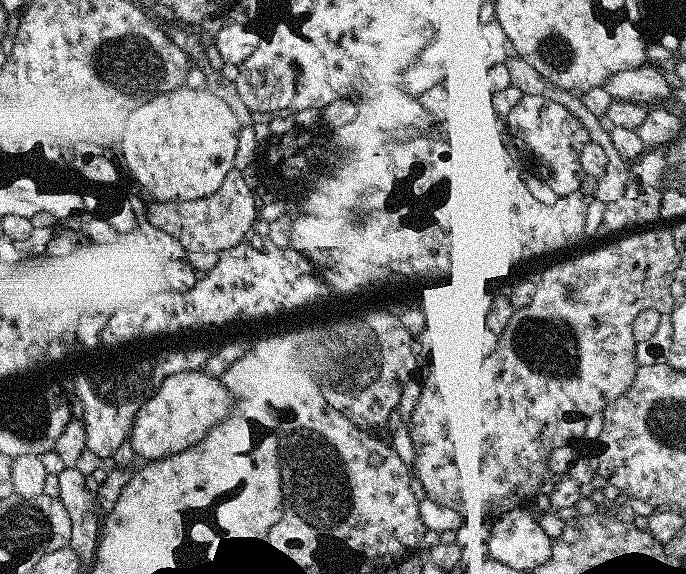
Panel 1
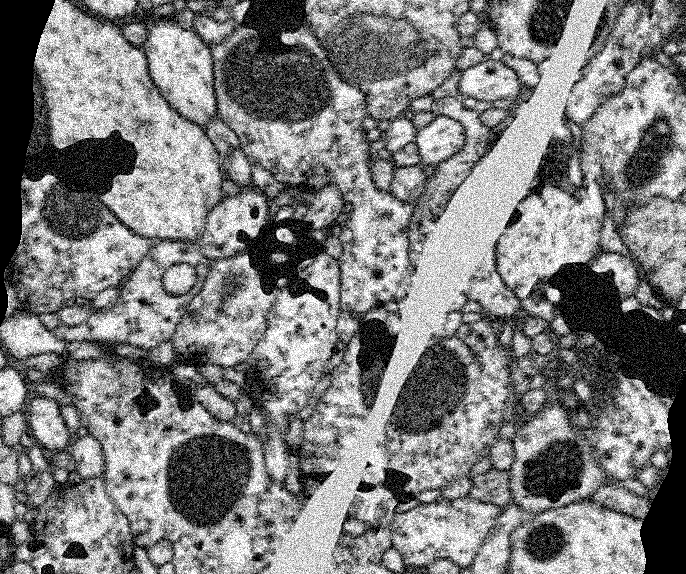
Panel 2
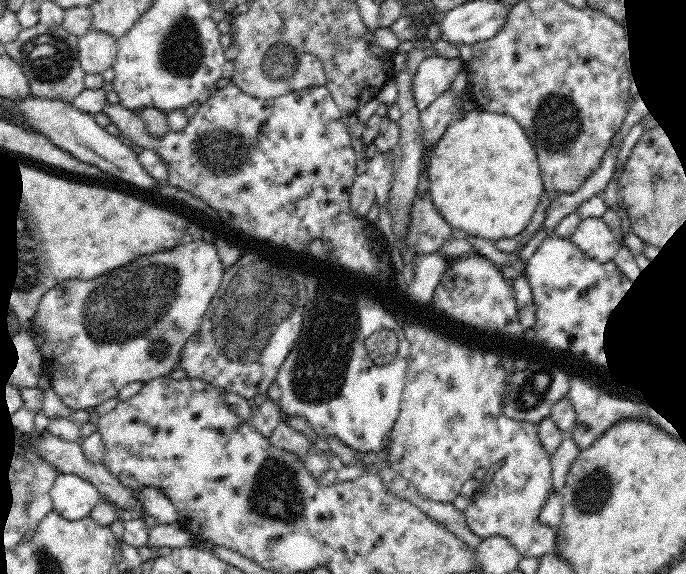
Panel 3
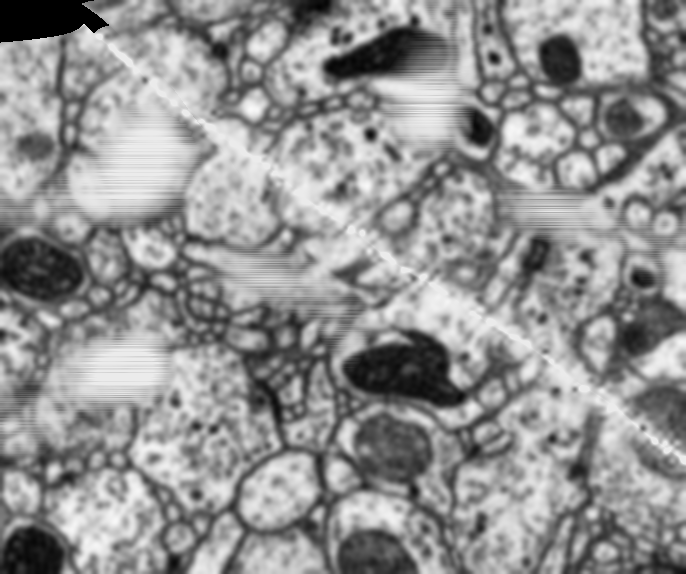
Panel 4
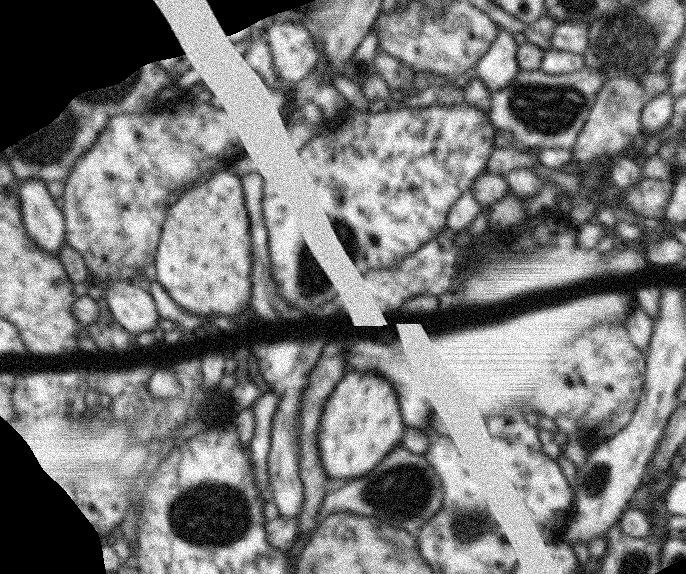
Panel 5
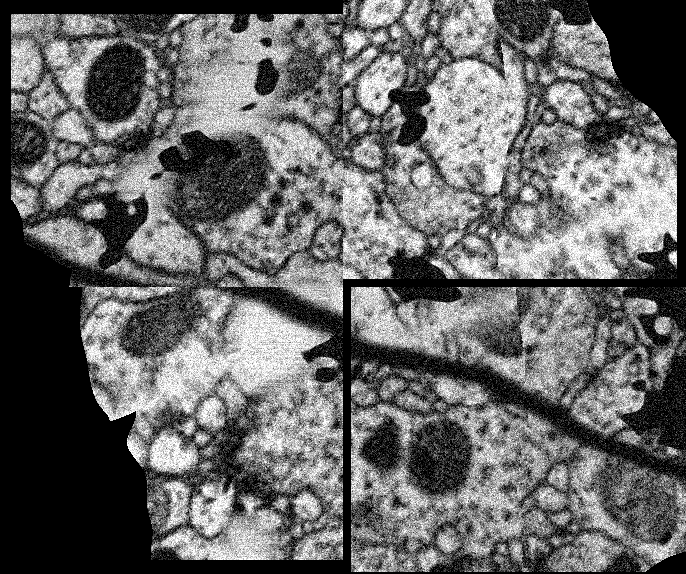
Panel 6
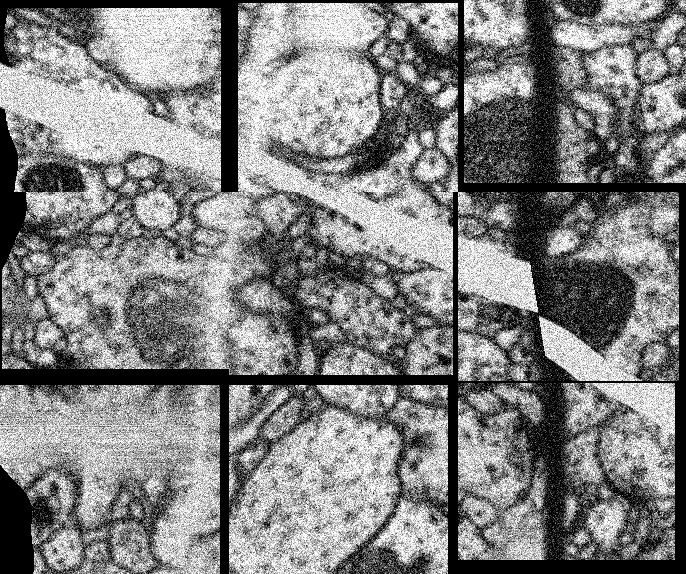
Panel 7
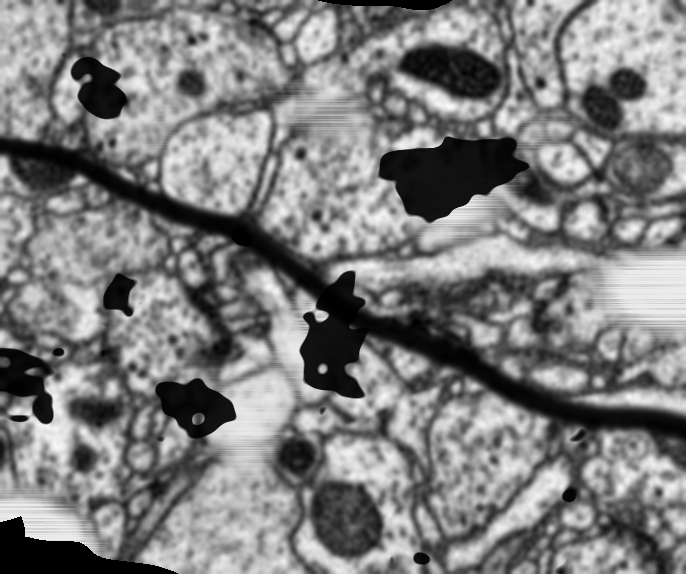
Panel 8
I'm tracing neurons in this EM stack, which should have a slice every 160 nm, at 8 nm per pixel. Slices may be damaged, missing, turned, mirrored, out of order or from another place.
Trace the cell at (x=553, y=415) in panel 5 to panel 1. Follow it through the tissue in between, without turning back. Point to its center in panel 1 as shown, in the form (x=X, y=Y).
(x=572, y=349)

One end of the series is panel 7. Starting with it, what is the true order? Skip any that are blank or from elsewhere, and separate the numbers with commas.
7, 2, 6, 1, 3, 4, 8, 5

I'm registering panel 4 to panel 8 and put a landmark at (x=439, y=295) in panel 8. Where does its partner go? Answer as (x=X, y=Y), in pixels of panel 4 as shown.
(x=439, y=261)

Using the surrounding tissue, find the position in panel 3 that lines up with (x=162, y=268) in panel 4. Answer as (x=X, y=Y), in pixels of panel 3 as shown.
(x=415, y=86)

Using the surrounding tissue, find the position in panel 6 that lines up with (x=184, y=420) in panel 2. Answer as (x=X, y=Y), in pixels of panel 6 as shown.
(x=379, y=430)

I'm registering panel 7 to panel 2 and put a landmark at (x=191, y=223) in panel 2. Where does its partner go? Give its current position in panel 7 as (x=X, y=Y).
(x=362, y=450)

